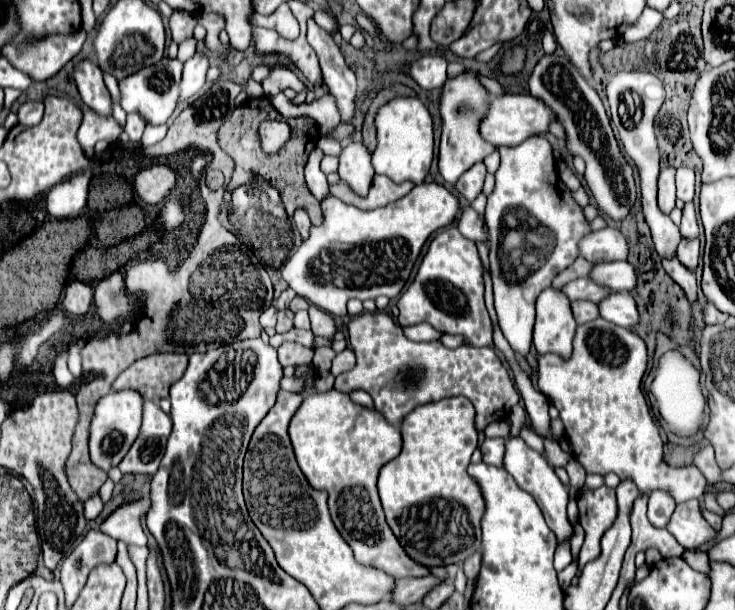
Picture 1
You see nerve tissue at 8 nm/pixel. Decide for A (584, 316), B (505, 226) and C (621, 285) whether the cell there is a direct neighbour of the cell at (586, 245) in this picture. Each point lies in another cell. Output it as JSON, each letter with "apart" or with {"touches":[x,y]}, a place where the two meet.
{"A":"apart","B":{"touches":[580,240]},"C":{"touches":[610,261]}}

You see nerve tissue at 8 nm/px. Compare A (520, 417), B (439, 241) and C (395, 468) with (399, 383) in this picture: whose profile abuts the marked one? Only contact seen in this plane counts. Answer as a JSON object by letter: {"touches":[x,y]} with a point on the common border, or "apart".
{"A":{"touches":[510,410]},"B":{"touches":[478,347]},"C":{"touches":[441,399]}}

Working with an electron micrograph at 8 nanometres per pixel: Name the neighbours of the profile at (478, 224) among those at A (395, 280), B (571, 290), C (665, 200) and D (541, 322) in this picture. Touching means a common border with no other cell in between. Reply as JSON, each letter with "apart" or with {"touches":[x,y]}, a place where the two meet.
{"A":{"touches":[458,216]},"B":"apart","C":"apart","D":"apart"}

